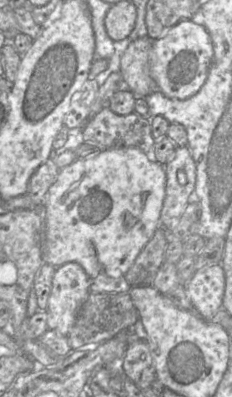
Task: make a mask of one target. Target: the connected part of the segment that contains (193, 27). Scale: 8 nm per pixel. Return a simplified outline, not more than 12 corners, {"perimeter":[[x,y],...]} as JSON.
{"perimeter":[[184,20],[152,41],[151,76],[184,100],[206,81],[213,44]]}

